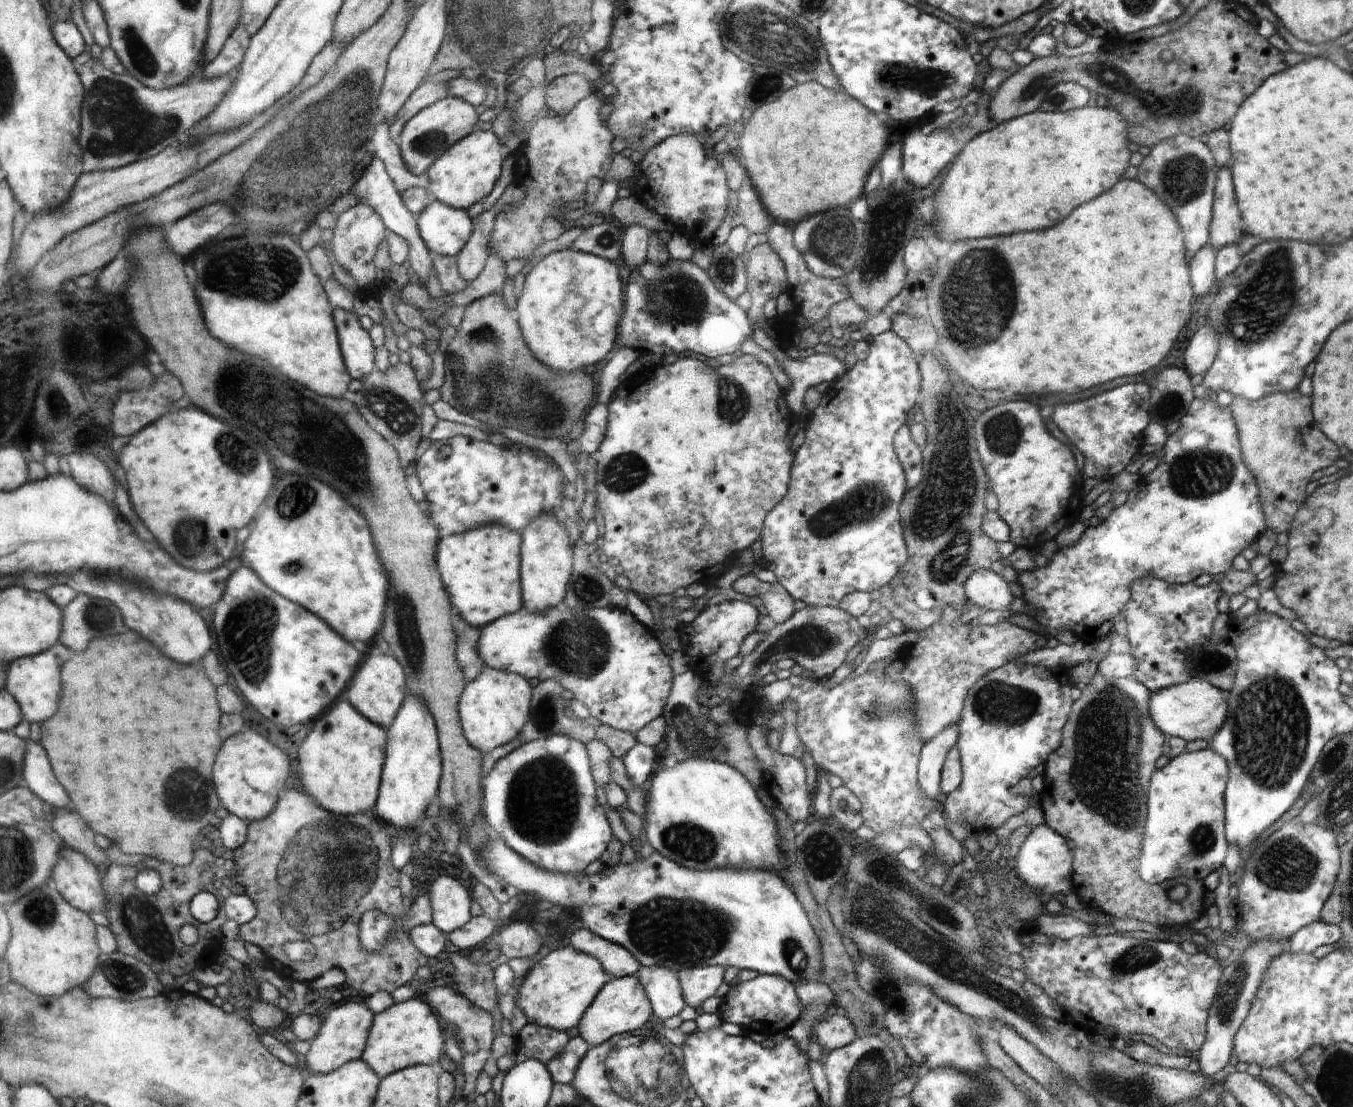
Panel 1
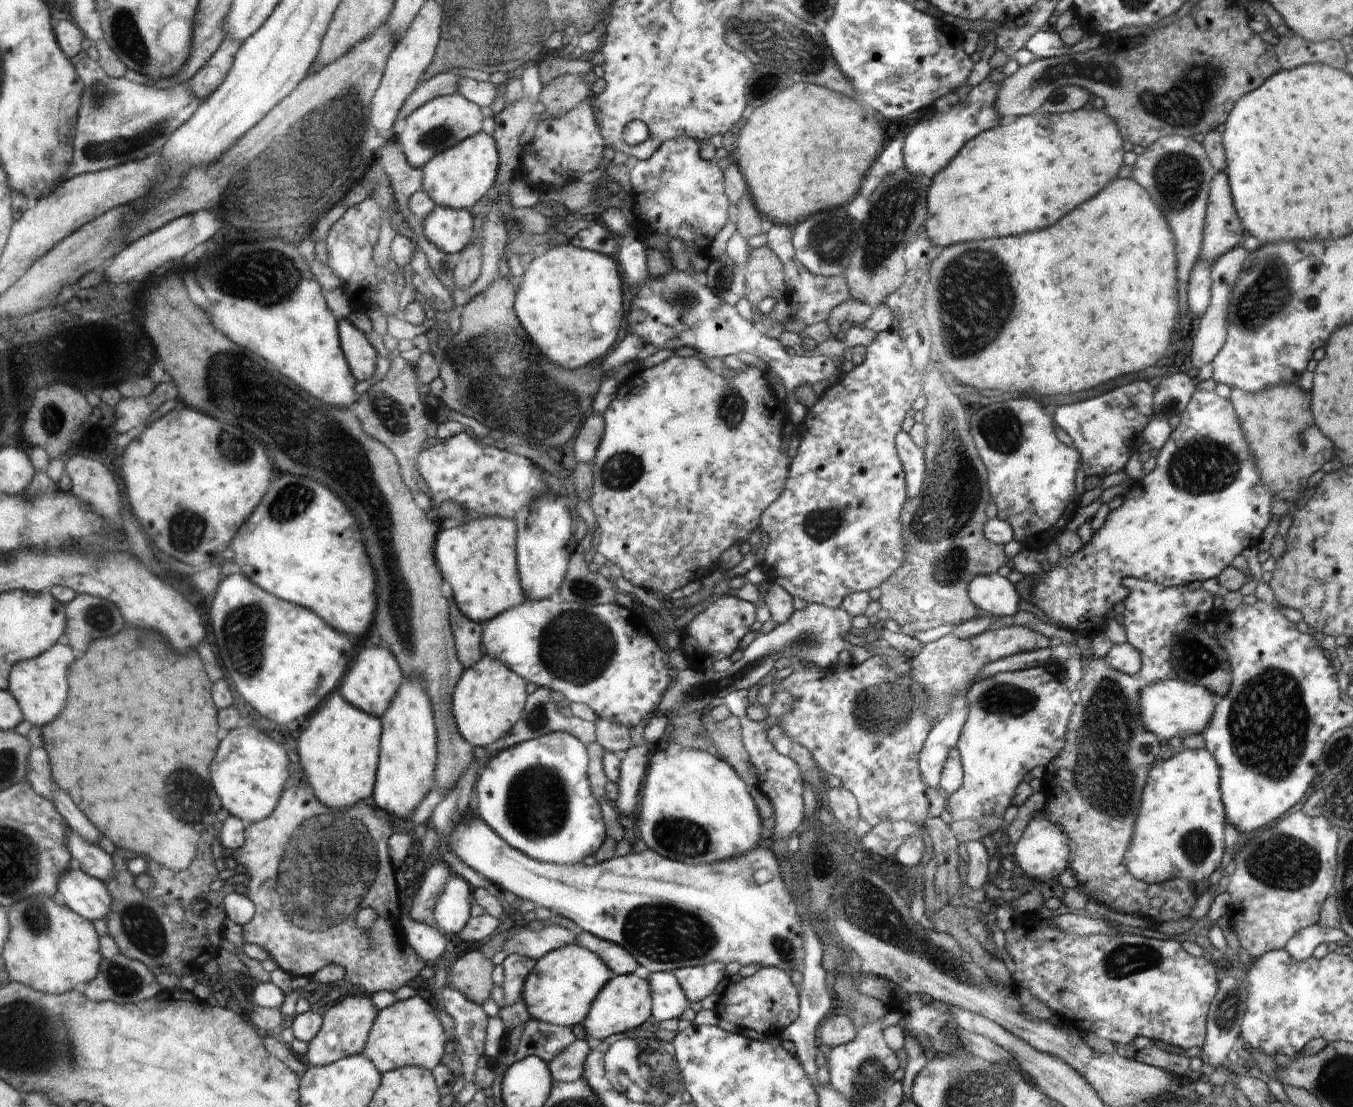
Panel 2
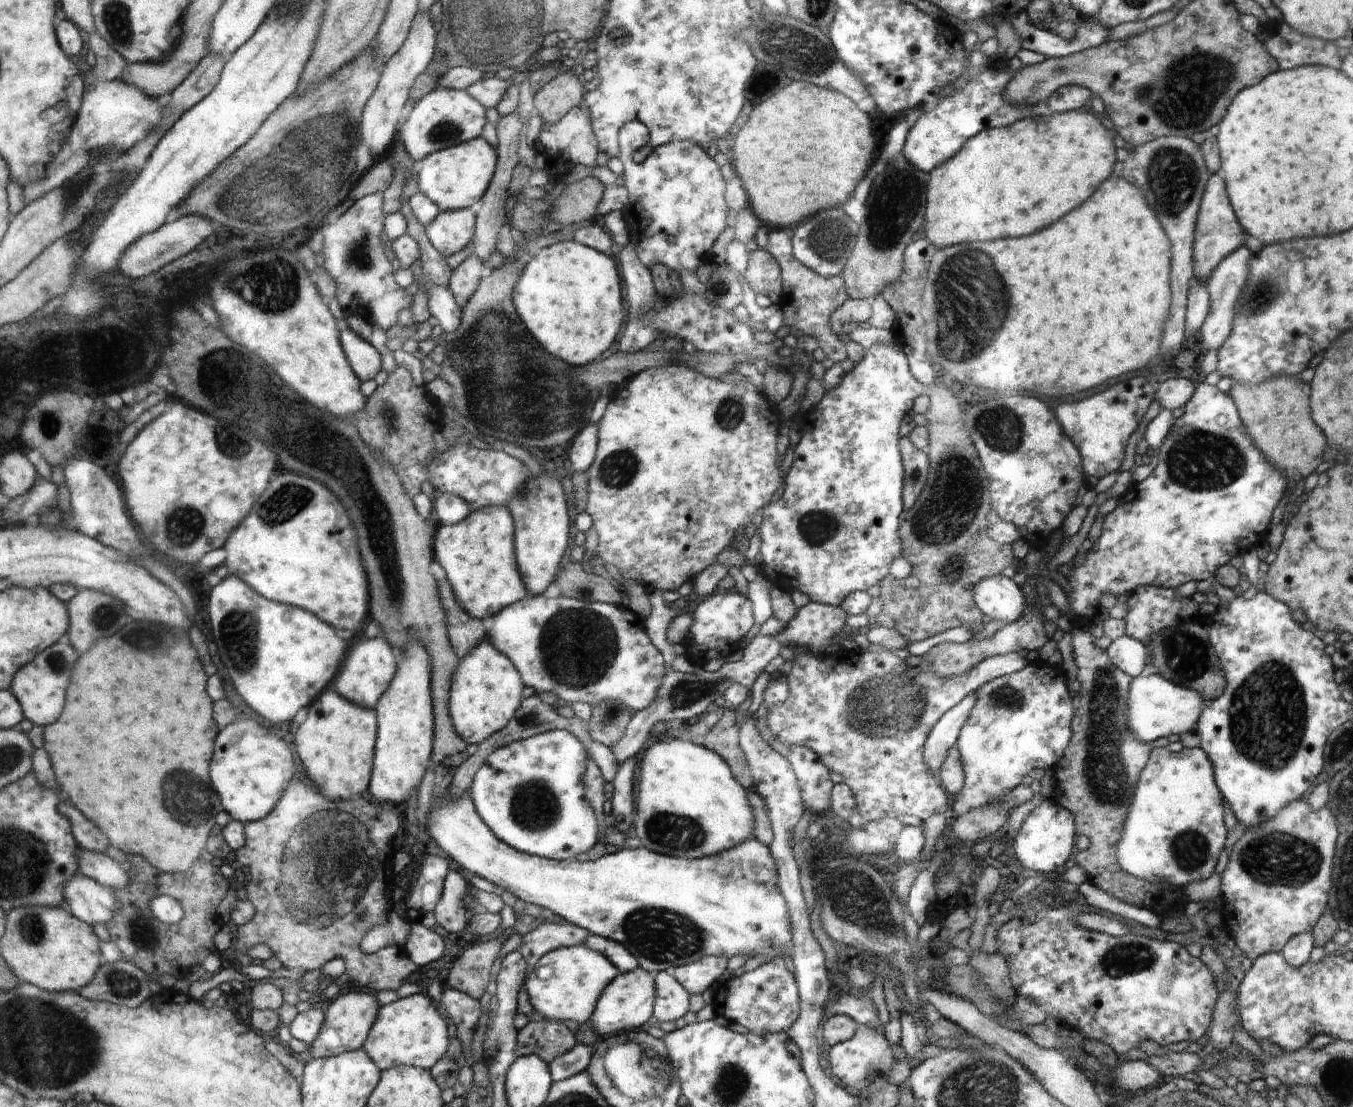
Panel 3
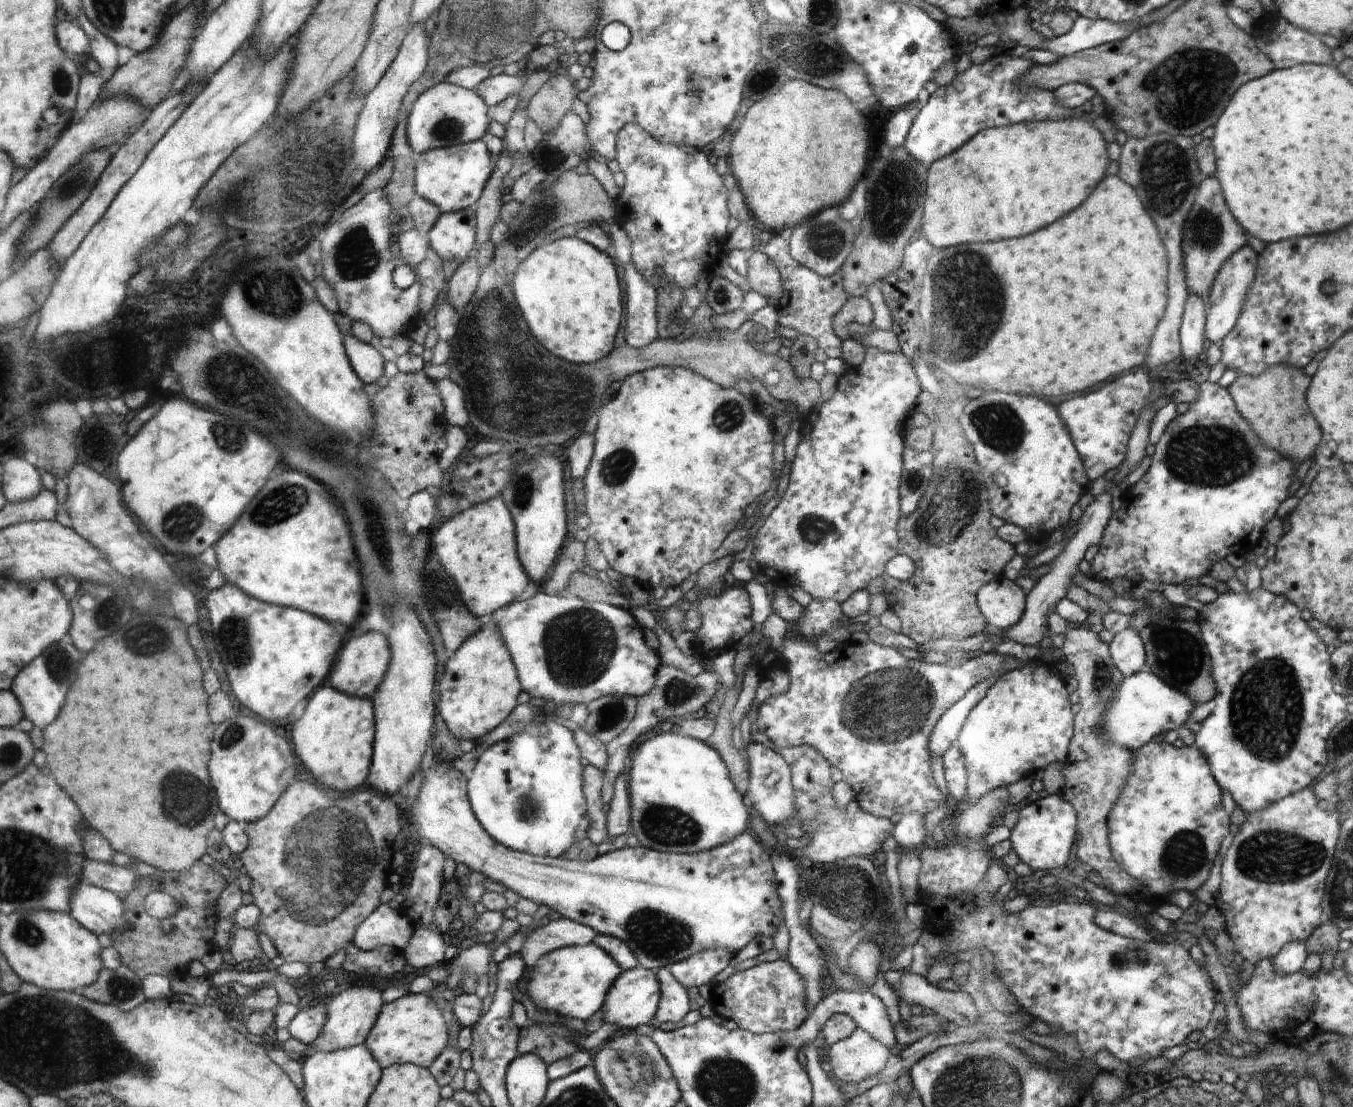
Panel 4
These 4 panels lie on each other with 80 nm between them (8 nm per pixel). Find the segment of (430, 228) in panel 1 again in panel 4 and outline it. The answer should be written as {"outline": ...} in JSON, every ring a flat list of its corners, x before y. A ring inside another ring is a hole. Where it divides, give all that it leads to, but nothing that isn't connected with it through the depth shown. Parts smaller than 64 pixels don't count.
{"outline":[[467,208,462,212,441,213,426,236,432,247,443,260,455,259,462,262,474,244,477,244,477,216]]}

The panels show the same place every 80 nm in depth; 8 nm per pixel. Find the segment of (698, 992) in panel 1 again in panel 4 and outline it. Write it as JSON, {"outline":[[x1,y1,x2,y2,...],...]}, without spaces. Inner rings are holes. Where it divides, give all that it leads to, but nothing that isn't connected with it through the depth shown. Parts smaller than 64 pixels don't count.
{"outline":[[718,947,709,951,701,951,698,955,681,960,680,963,668,964,666,968,672,976,685,988,700,988,713,983,713,978,724,970,734,953,727,948]]}

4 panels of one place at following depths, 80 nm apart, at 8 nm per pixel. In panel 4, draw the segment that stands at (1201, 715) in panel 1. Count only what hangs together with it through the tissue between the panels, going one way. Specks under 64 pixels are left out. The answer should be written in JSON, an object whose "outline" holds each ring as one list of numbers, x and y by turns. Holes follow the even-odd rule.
{"outline":[[1140,671,1135,675,1125,677,1121,686,1117,688,1117,698,1113,700,1113,704,1107,712,1108,724,1106,726,1108,726,1108,738,1136,751,1141,746,1154,740,1156,736,1163,736,1170,730,1178,730,1180,726,1184,726,1194,706,1196,704,1186,693,1170,688,1170,685,1163,683,1152,671]]}

